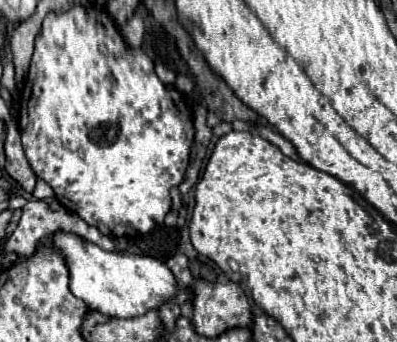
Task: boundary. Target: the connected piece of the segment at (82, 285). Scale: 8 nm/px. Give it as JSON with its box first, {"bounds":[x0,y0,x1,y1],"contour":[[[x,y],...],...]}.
{"bounds":[46,231,190,317],"contour":[[[56,231],[46,247],[56,249],[70,271],[70,291],[82,299],[90,311],[100,311],[106,317],[138,317],[150,309],[158,309],[166,301],[188,303],[190,293],[178,287],[172,271],[154,257],[138,257],[110,253],[70,231]]]}

